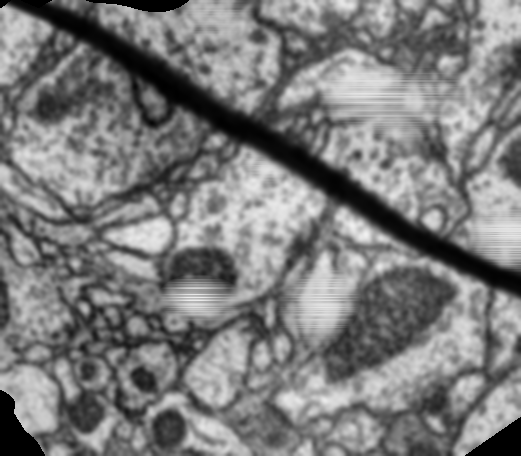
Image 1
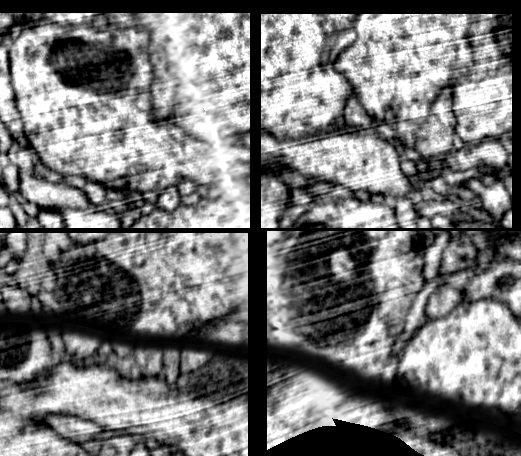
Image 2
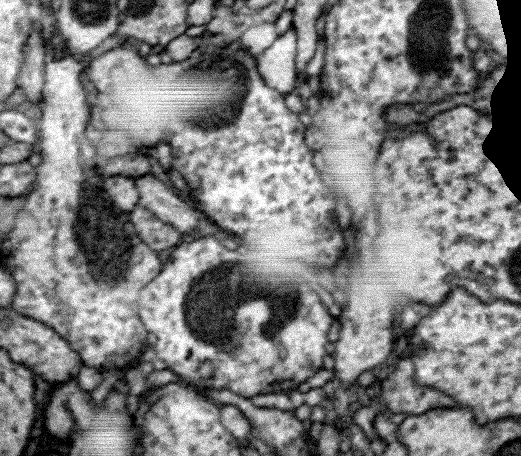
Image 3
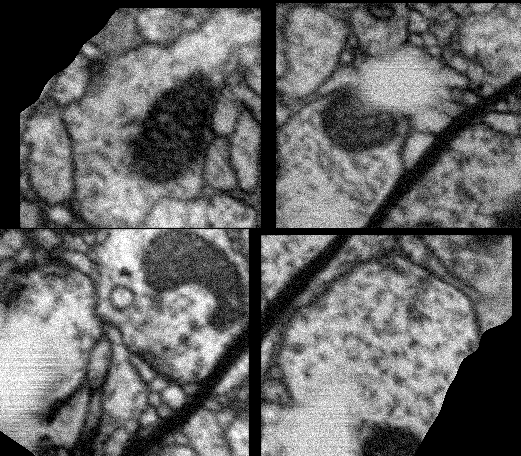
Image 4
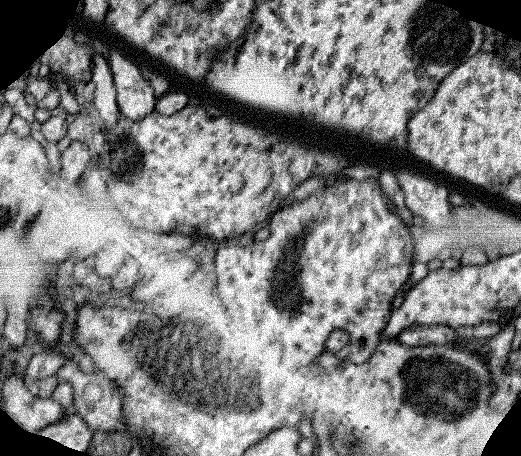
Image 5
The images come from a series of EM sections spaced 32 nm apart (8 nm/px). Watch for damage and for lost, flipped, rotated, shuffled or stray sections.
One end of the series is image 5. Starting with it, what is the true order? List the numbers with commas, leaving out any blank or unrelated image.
5, 1, 4, 3, 2

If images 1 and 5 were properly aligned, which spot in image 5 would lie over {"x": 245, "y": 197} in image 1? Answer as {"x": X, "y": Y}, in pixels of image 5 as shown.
{"x": 208, "y": 156}

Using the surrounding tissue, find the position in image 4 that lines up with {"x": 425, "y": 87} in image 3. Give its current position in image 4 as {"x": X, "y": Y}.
{"x": 454, "y": 254}

